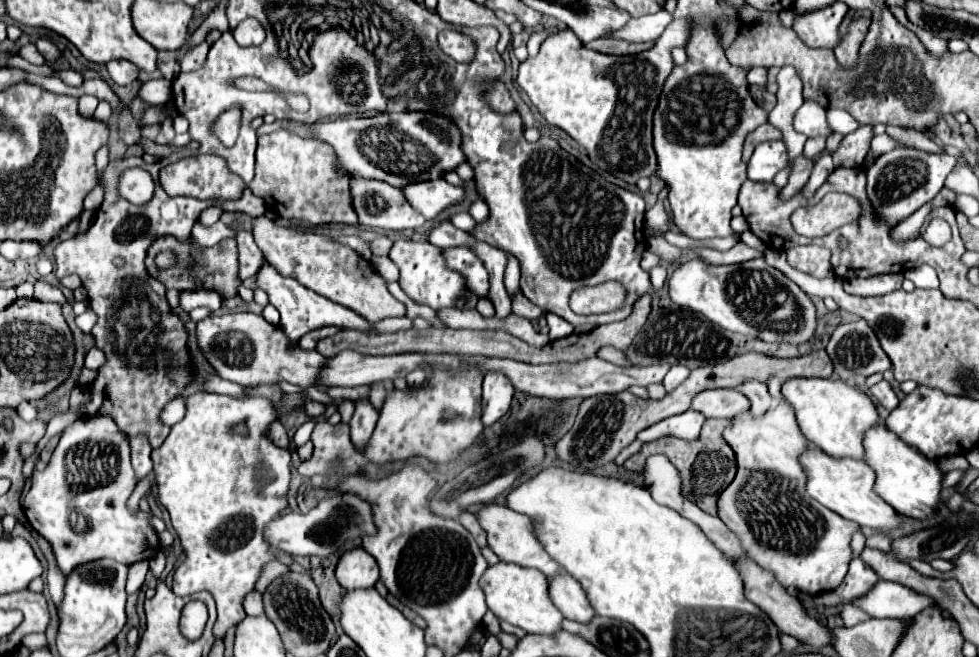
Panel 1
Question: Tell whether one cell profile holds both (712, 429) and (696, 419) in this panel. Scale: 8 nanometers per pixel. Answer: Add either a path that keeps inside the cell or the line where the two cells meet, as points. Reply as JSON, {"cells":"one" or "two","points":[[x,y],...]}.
{"cells":"two","points":[[643,444],[656,441],[656,439],[663,436],[677,437],[684,441],[698,440],[702,425],[707,421],[707,418]]}

